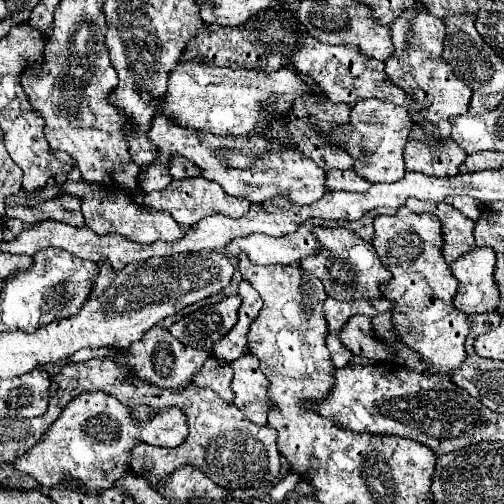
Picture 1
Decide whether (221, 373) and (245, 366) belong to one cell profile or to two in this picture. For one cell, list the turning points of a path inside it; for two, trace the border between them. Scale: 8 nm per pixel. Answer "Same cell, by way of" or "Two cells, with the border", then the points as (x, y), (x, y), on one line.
Two cells, with the border (230, 363), (231, 368), (233, 369), (231, 390), (233, 390), (233, 392), (235, 393), (234, 404)

